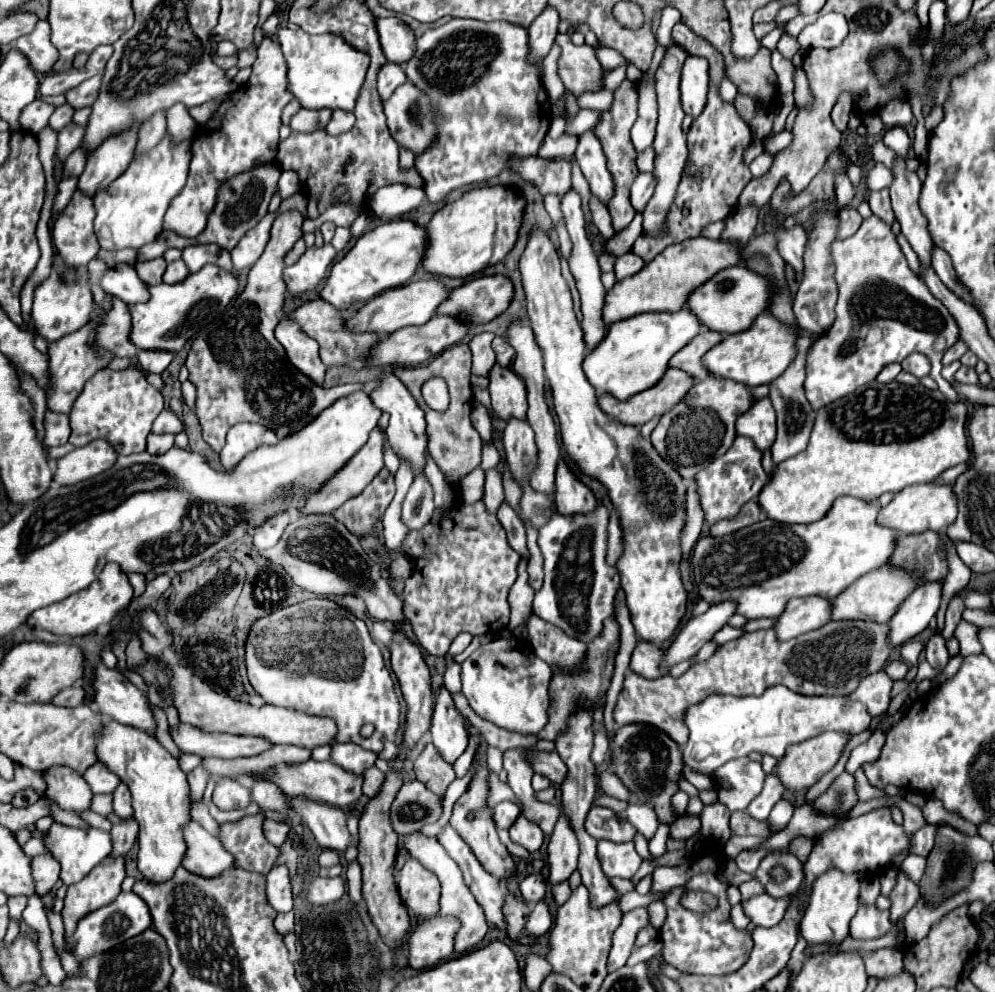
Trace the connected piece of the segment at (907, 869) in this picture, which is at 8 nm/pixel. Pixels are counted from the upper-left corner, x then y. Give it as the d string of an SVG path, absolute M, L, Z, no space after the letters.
M909 855L909 857L905 857L905 861L901 863L901 871L907 873L907 877L917 883L917 881L921 879L923 871L925 871L925 859L919 857L919 855Z

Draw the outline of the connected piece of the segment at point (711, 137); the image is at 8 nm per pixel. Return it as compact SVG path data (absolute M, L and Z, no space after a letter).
M677 23L673 27L673 39L679 43L687 53L705 57L709 61L709 95L707 105L703 113L691 123L691 129L687 133L687 147L689 147L689 159L677 189L677 197L671 205L671 211L667 215L669 233L663 239L651 239L651 237L639 237L633 243L633 253L637 253L645 263L653 261L665 247L673 243L681 243L683 239L699 237L701 231L715 221L725 219L733 209L739 205L739 195L745 189L745 185L753 179L747 163L743 161L743 153L749 149L753 137L749 125L739 117L737 109L731 103L723 103L717 95L719 83L725 77L725 65L723 55L713 49L705 39L693 35L683 23Z

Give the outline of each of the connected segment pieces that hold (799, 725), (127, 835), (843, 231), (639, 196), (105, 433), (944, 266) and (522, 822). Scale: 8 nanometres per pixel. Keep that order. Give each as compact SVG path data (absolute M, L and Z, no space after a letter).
M773 685L761 697L711 695L701 703L691 705L685 713L689 741L683 747L683 761L687 767L711 777L715 769L731 759L761 753L779 761L791 745L819 733L847 731L855 735L865 731L869 723L871 717L861 703L849 703L847 697L807 697L793 693L785 685Z
M127 819L123 825L113 825L111 841L113 841L113 853L109 857L113 857L113 859L125 857L137 841L137 823L135 823L135 819Z
M841 209L841 211L839 211L839 219L839 240L843 240L854 235L863 222L863 218L859 213L857 213L857 209Z
M639 173L637 181L631 187L631 205L637 213L641 213L645 209L645 203L649 203L653 189L655 189L653 173Z
M127 367L123 371L101 369L85 385L83 393L73 403L71 437L69 443L83 447L93 439L107 439L111 445L121 445L121 455L139 453L145 449L145 439L151 433L155 417L163 411L161 393L147 383L145 373L139 367Z
M933 247L933 269L935 269L935 273L939 275L939 279L945 283L945 285L949 285L949 289L953 291L953 293L957 293L961 299L965 299L967 303L971 303L969 299L969 293L965 293L965 289L961 289L961 285L959 285L959 281L957 281L957 277L955 277L955 271L953 271L953 265L951 265L951 257L943 251L943 249L939 249L939 247Z
M521 813L521 815L517 817L517 821L511 825L509 835L511 835L511 839L513 839L515 843L523 845L523 847L525 847L527 851L531 851L531 853L535 853L535 851L541 847L541 843L543 843L543 831L539 829L537 823L529 821L523 813Z

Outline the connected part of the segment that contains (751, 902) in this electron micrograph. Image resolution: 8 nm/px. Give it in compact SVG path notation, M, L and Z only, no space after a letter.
M767 893L753 895L753 897L745 899L745 901L741 901L743 913L749 917L749 921L753 925L759 925L759 927L773 927L773 925L777 925L781 921L787 905L789 905L789 897L773 899Z

